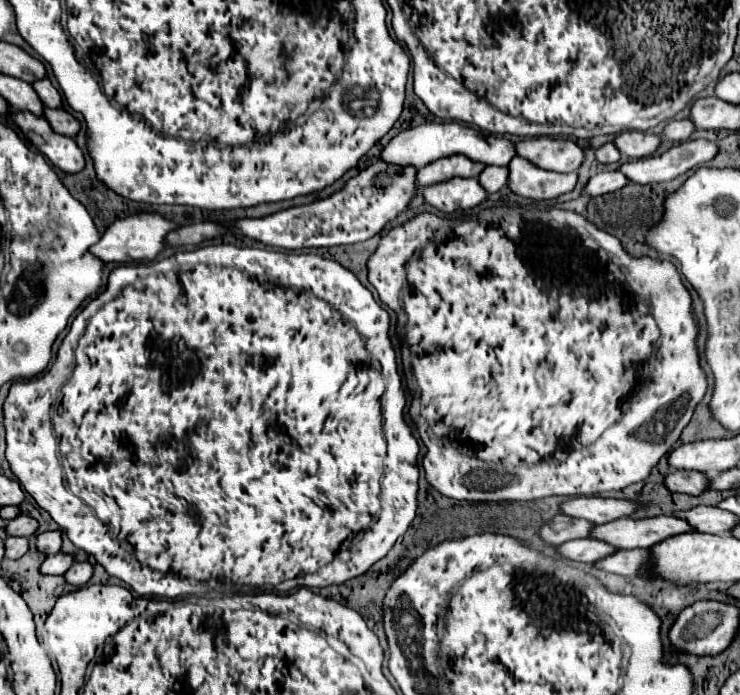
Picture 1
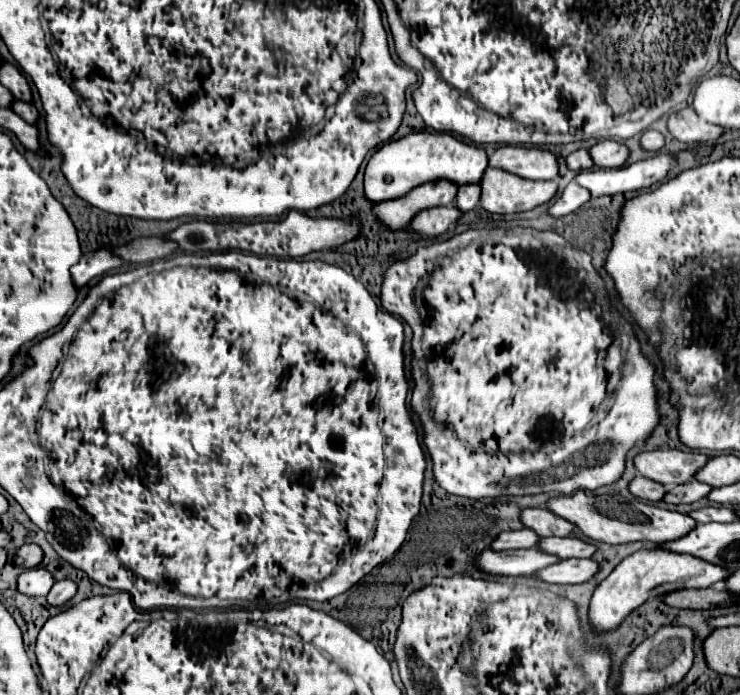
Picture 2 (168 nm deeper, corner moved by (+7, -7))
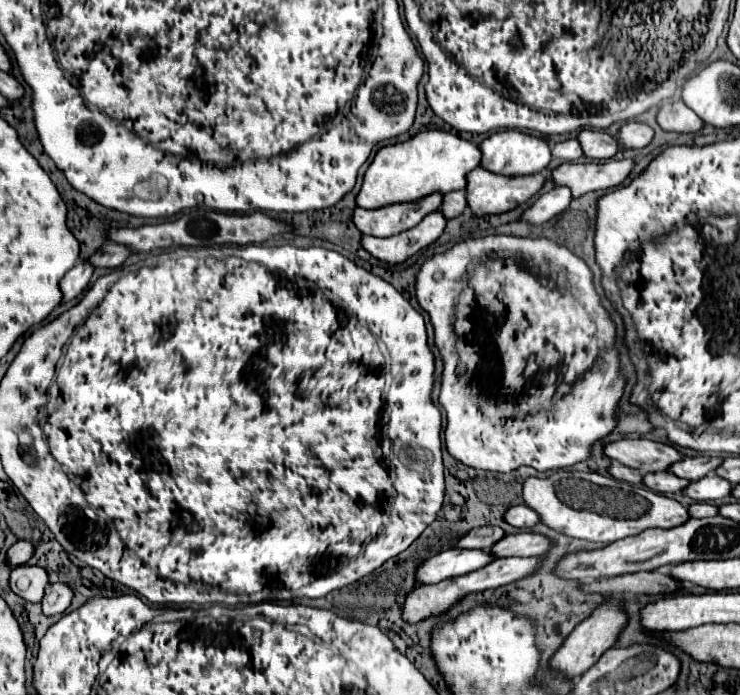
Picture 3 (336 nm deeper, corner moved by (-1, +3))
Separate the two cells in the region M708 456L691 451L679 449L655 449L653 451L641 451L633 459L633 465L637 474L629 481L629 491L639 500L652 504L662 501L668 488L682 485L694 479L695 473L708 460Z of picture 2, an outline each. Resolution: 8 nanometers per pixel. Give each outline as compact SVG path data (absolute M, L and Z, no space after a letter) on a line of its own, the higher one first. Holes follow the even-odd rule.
M642 450L634 457L633 465L641 477L664 485L668 489L692 481L695 473L708 458L696 450Z
M636 474L631 481L629 481L629 491L632 495L638 497L639 500L650 502L652 504L662 501L665 496L667 488L657 482L652 482L647 478Z

